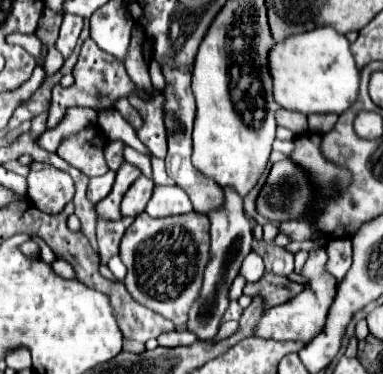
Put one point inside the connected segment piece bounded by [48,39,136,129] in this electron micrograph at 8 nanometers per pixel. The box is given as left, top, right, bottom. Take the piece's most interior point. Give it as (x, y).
(101, 79)

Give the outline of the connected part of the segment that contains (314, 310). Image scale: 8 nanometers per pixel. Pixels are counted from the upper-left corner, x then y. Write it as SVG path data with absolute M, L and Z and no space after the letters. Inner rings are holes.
M310 251L310 257L304 263L302 273L300 273L304 277L304 291L298 293L288 303L272 307L266 315L262 315L256 329L258 337L268 337L276 341L302 341L302 343L308 341L310 343L324 329L326 315L334 303L336 285L338 285L336 277L326 271L326 261L328 261L326 251Z

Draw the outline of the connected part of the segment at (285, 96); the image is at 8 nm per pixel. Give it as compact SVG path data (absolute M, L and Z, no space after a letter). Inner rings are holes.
M318 27L300 35L276 41L268 53L274 101L290 111L310 113L344 113L358 97L360 71L350 53L350 41L332 27Z

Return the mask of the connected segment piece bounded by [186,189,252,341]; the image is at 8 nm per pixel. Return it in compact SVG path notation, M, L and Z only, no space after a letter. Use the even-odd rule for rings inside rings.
M224 189L226 195L226 203L224 209L212 211L208 215L210 219L210 261L204 269L204 283L202 283L202 291L198 295L198 299L194 301L194 305L188 311L188 323L186 329L190 333L194 333L200 341L208 341L212 337L218 335L220 329L220 321L228 309L228 293L230 293L230 285L234 281L234 277L240 273L242 261L244 257L252 251L252 227L248 223L248 219L244 217L242 211L242 197L236 195L236 191L232 189Z

